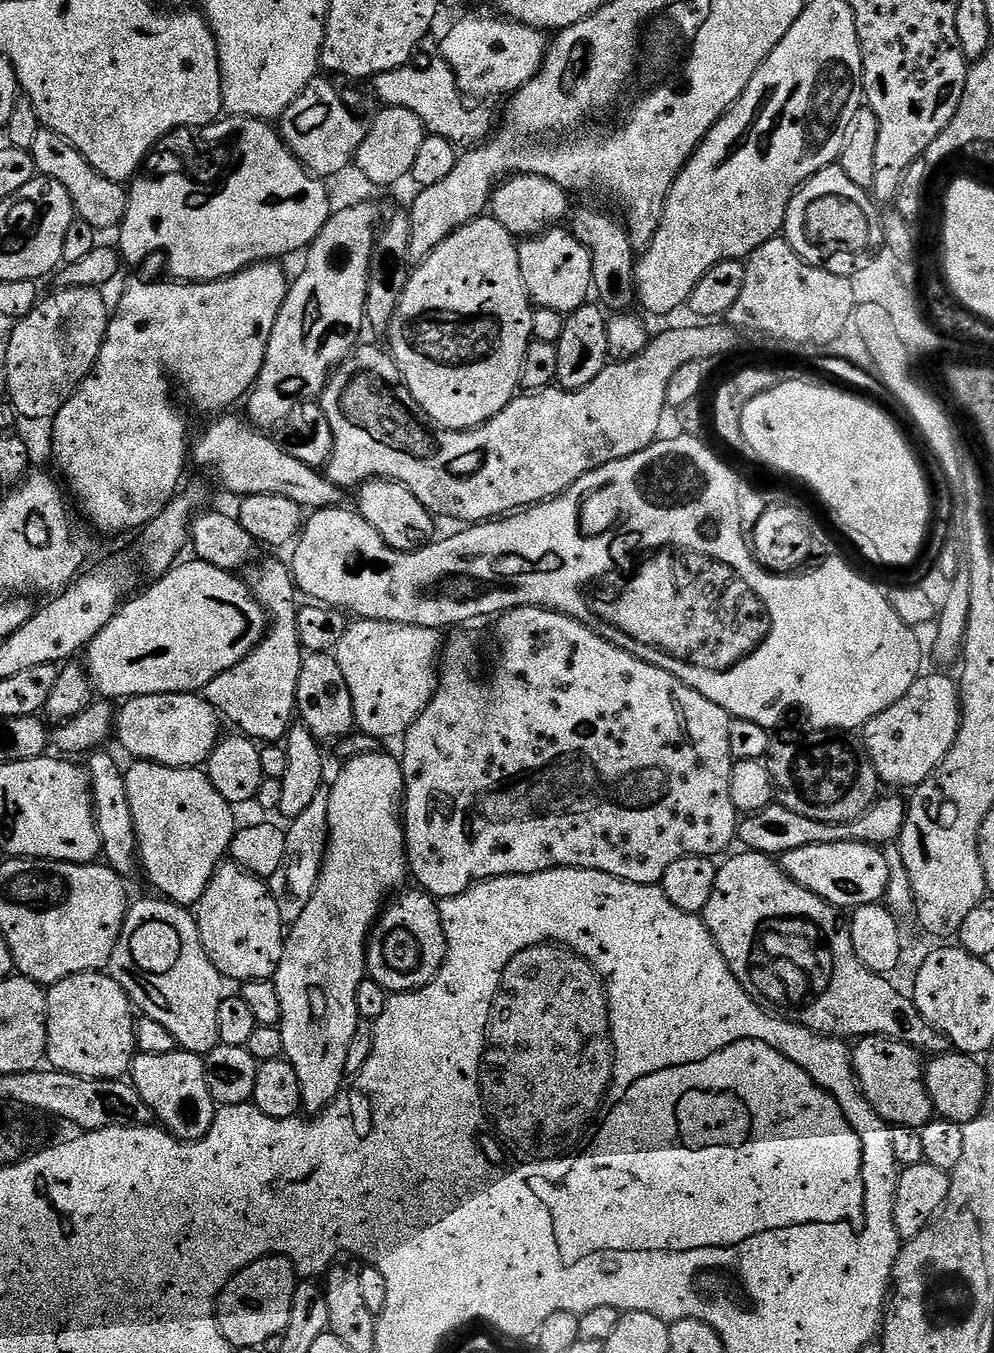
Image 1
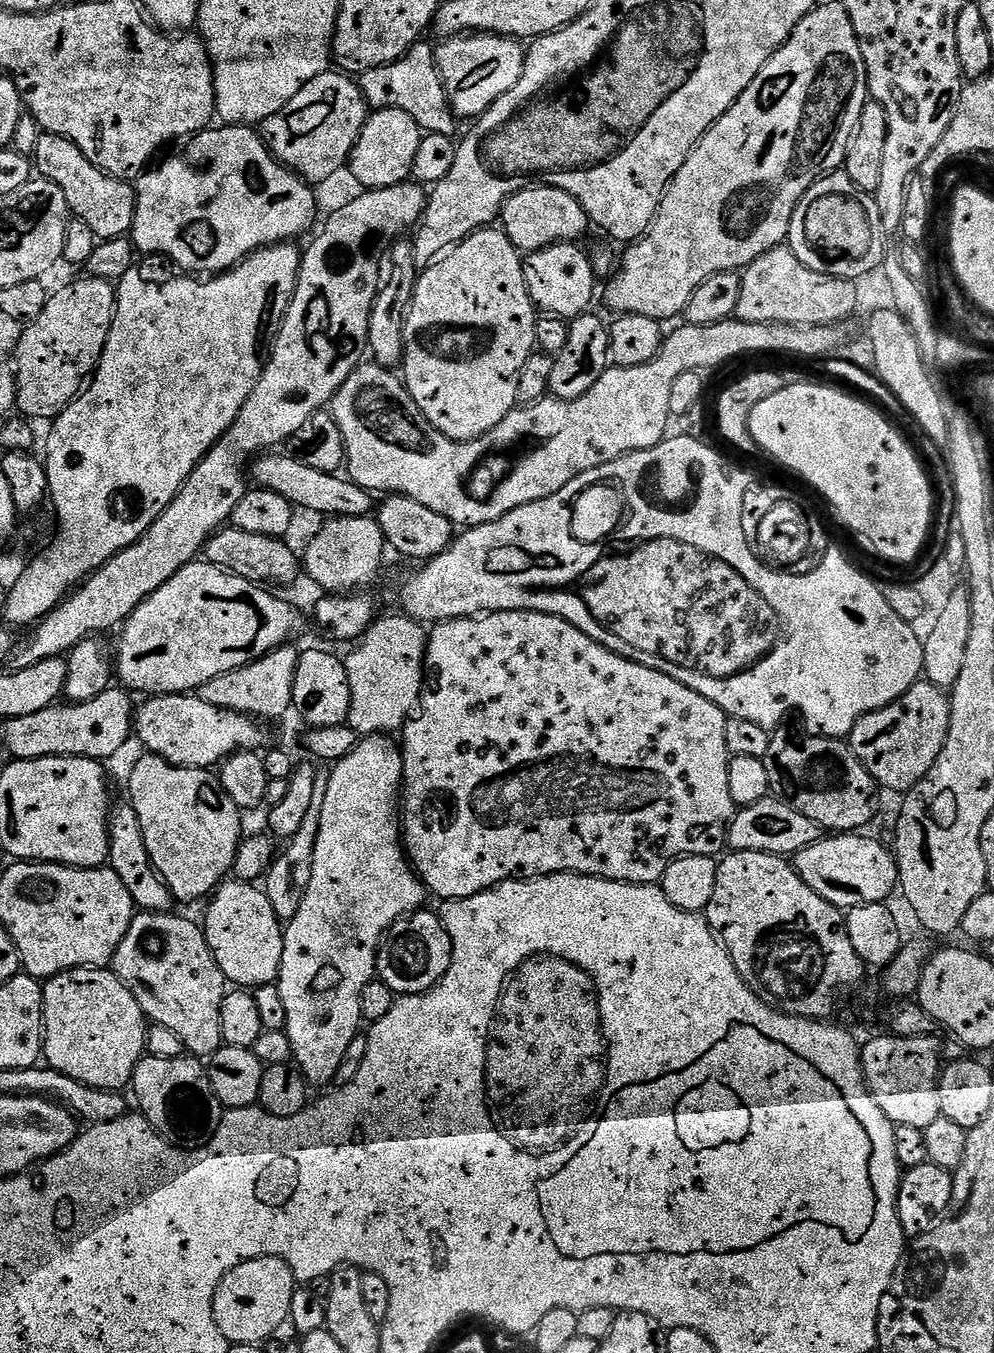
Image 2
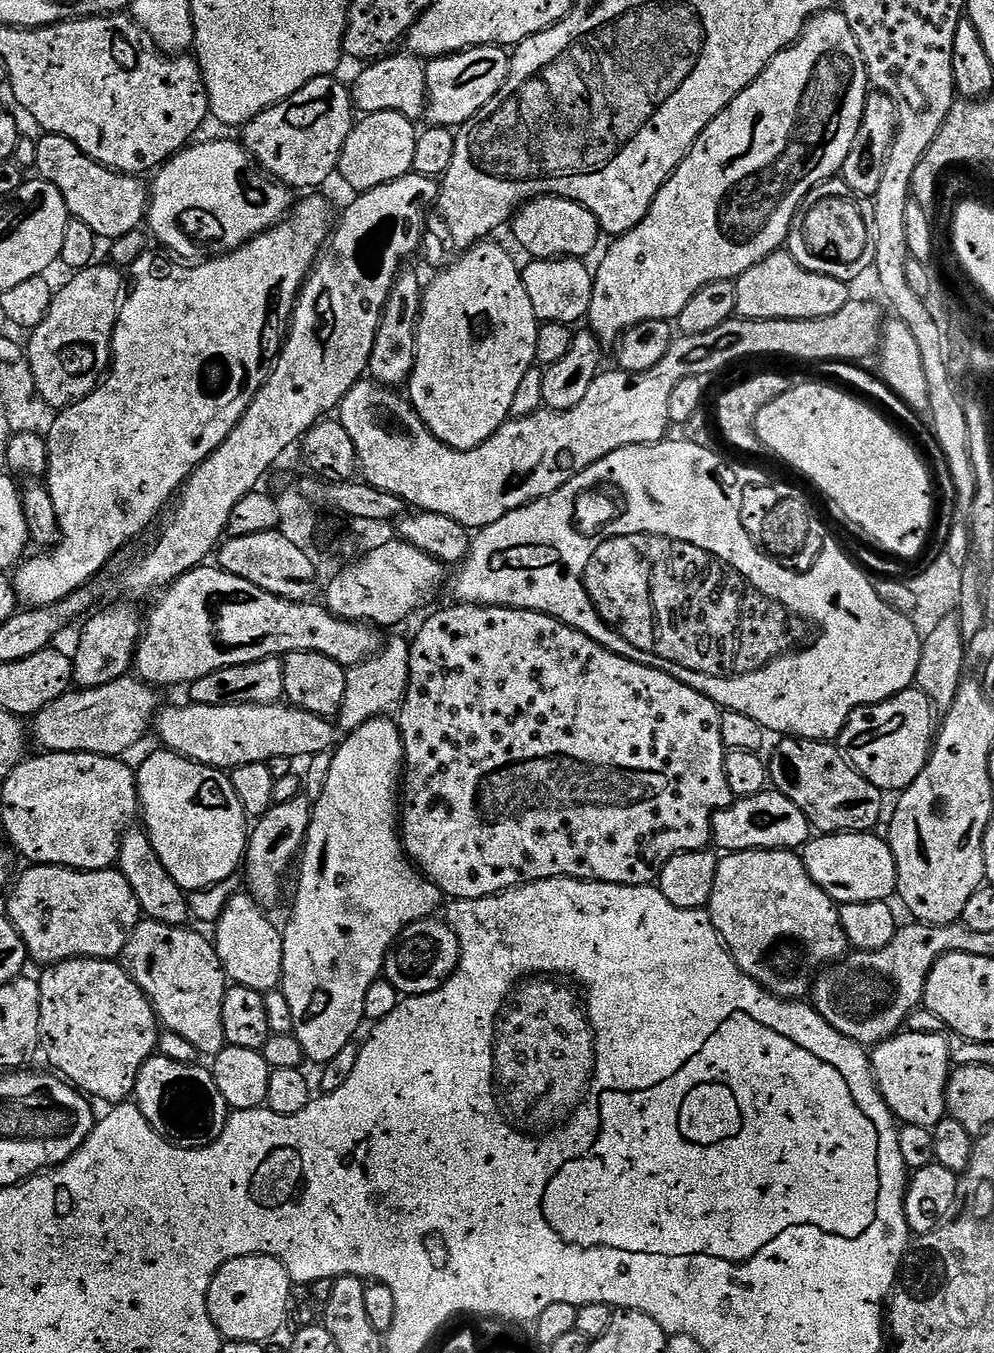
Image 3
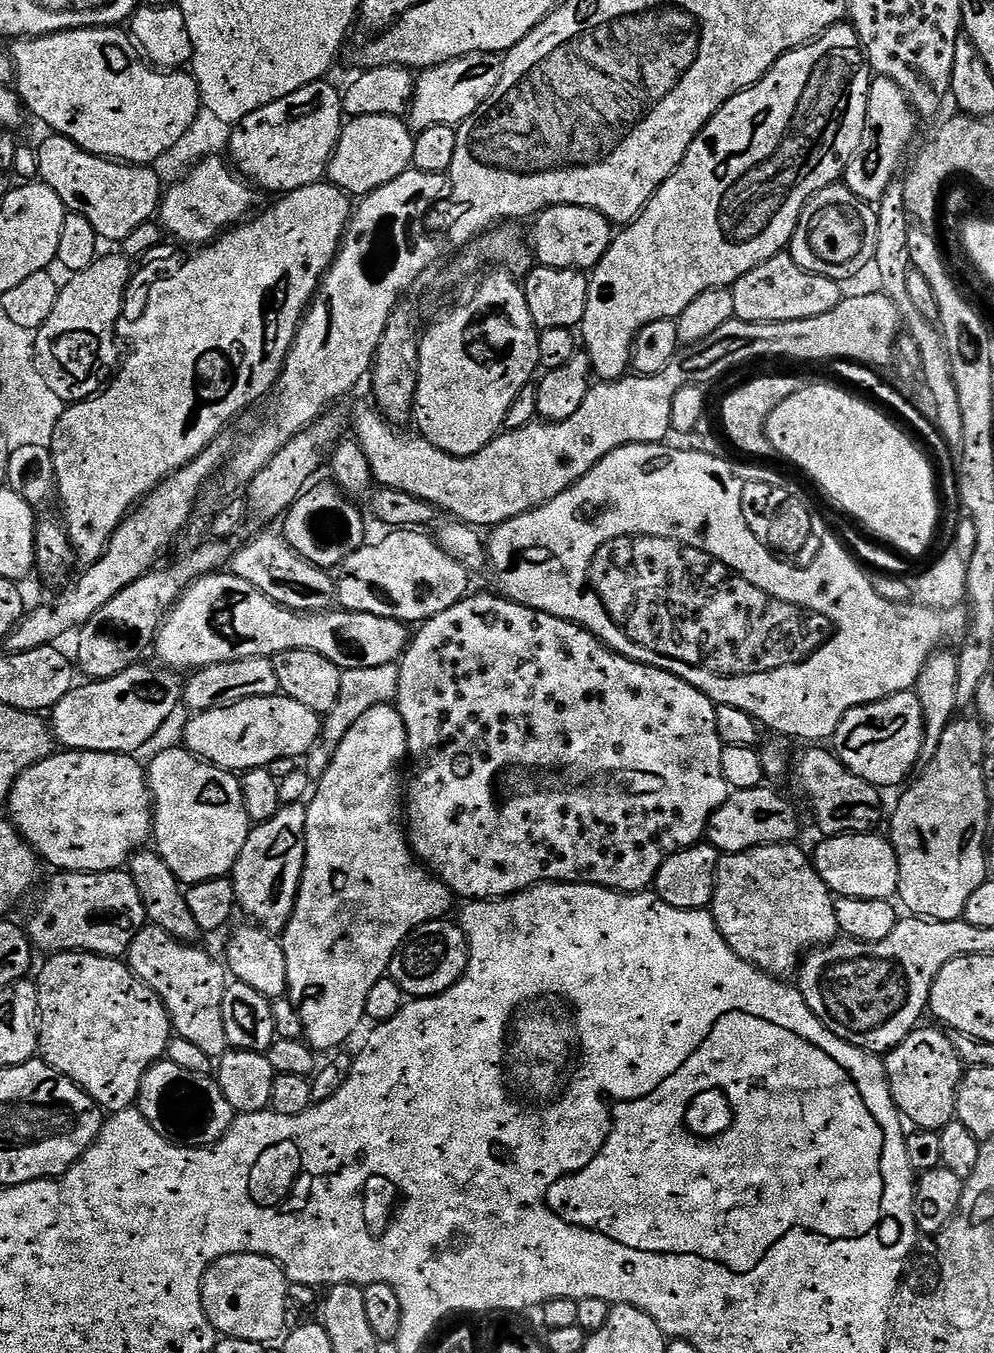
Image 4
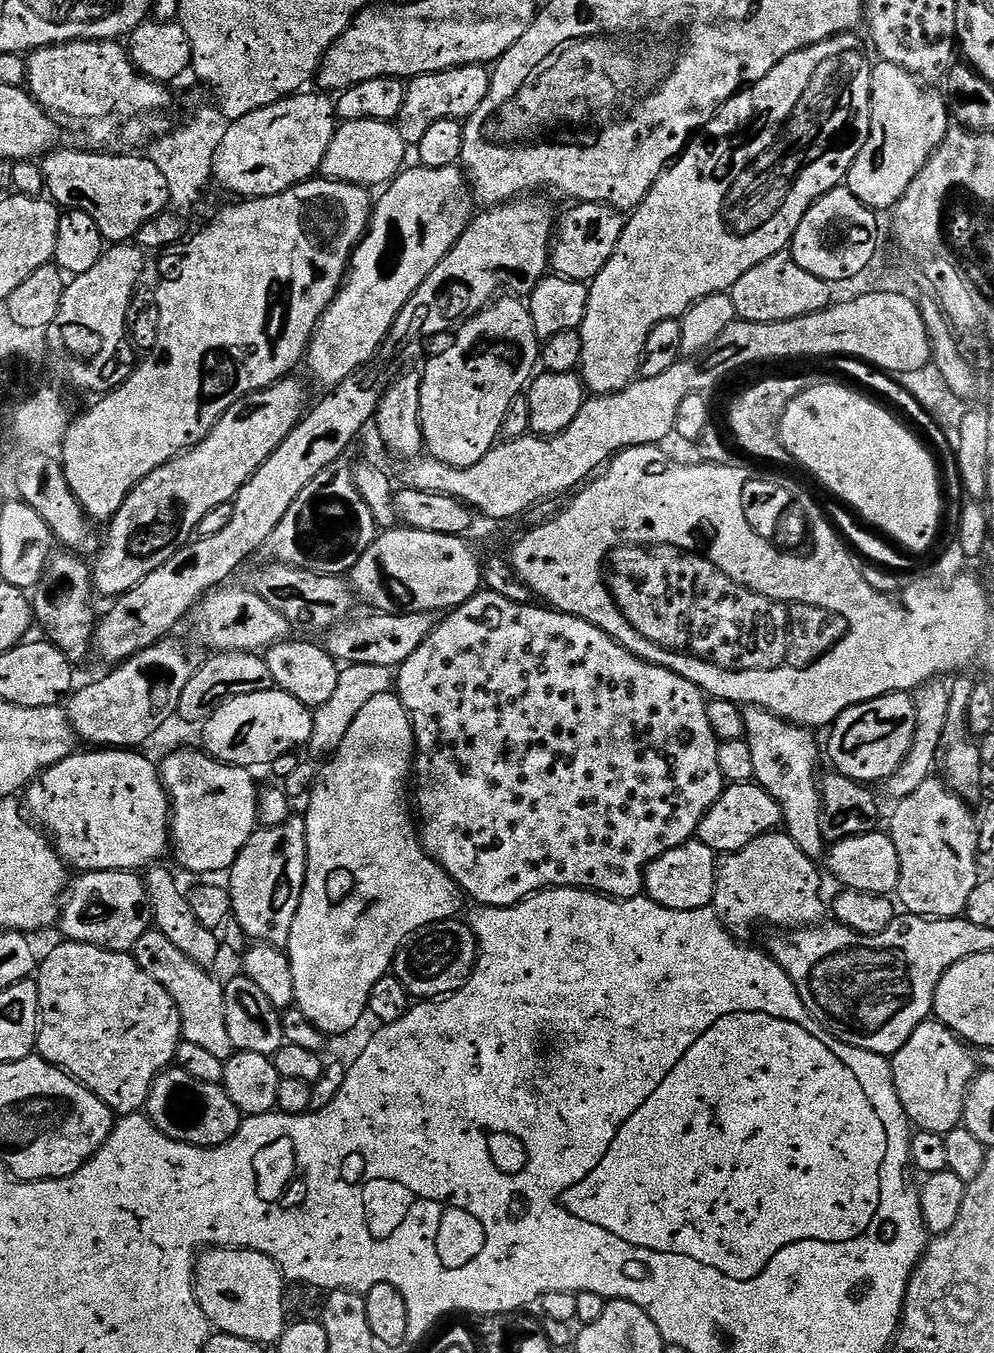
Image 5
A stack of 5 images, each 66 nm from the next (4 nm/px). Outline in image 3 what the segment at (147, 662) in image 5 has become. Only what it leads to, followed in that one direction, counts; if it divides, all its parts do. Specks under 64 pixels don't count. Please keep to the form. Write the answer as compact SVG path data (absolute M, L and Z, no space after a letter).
M129 674L121 680L110 682L97 688L69 690L65 696L50 702L41 712L30 720L30 736L41 744L44 752L89 752L103 756L123 757L153 727L154 721L162 707L159 687L147 684L145 680Z

